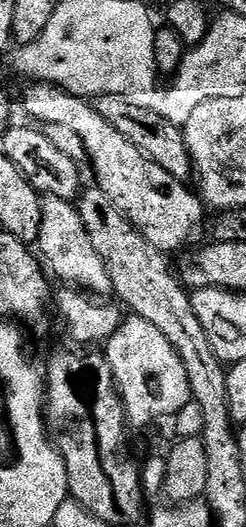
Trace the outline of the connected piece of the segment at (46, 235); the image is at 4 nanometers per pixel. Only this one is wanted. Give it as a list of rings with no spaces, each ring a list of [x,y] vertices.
[[[45,196],[43,203],[42,231],[38,242],[38,253],[50,273],[50,268],[52,268],[51,276],[53,278],[55,278],[54,276],[61,277],[69,286],[87,291],[92,295],[111,294],[113,290],[110,271],[106,269],[106,263],[102,263],[102,255],[98,255],[98,251],[94,247],[94,243],[86,231],[86,223],[82,223],[79,208],[71,201],[63,201],[50,196]]]

